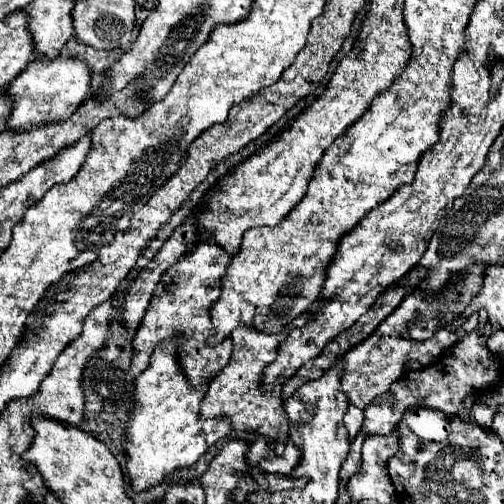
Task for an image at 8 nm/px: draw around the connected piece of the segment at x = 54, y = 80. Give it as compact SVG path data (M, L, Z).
M58 56L48 62L30 62L26 70L10 82L6 94L14 102L12 112L6 120L8 130L34 130L42 124L64 122L74 114L74 110L86 100L90 92L90 70L86 62L80 62L70 56Z

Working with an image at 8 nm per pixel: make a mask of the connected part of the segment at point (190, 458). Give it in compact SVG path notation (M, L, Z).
M172 338L158 344L148 368L134 382L134 410L130 412L130 426L126 428L126 440L122 442L134 492L146 492L162 484L174 470L192 466L216 440L230 434L230 422L226 418L200 418L200 402L208 384L190 390L188 378L178 366L176 344L180 342L182 338Z

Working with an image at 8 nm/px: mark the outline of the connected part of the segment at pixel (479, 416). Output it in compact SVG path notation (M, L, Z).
M474 404L472 410L470 410L470 420L482 428L486 426L492 426L490 424L490 406L486 404Z

